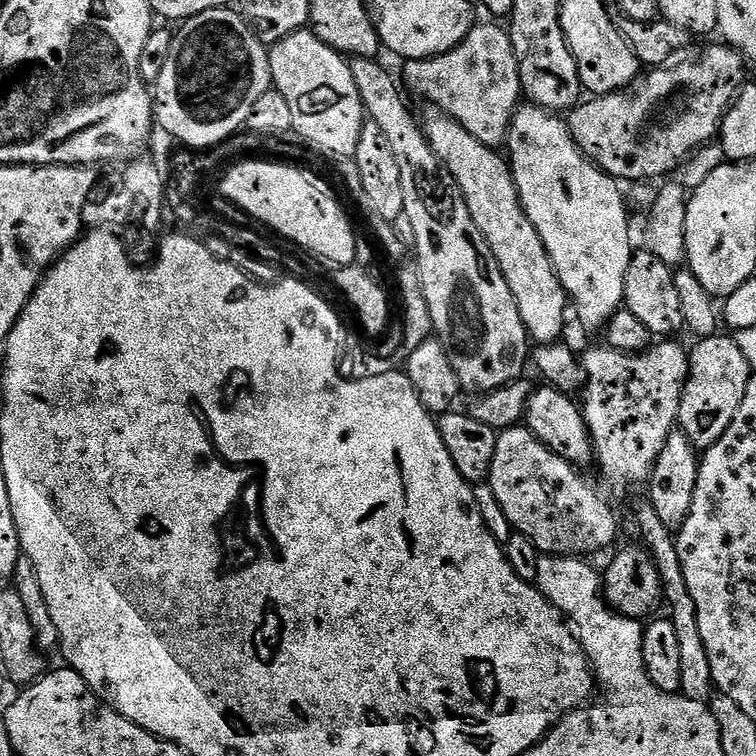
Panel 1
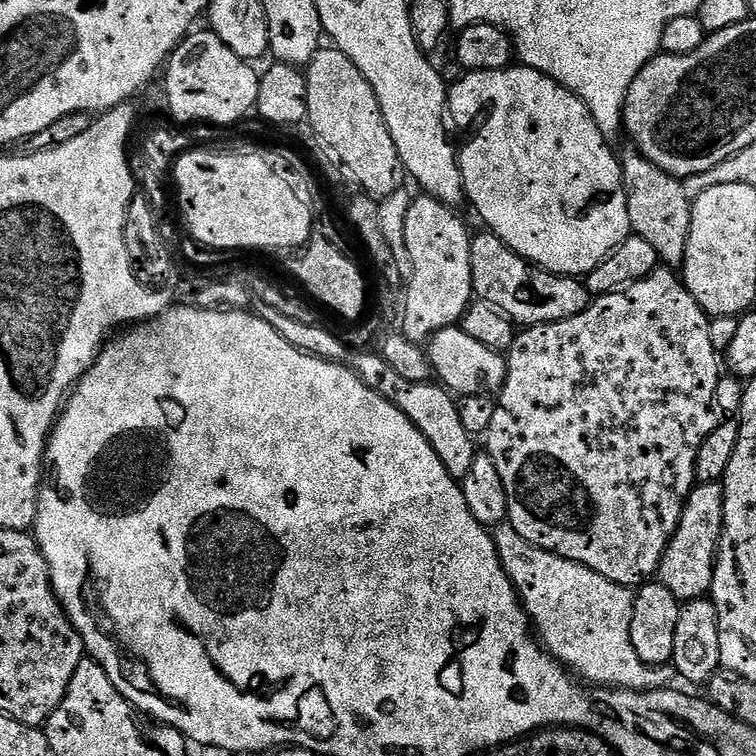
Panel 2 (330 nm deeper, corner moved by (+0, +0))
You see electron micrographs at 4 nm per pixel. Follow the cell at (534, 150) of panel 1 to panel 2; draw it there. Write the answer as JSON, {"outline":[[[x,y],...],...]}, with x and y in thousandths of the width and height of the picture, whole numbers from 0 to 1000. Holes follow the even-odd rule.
{"outline":[[[673,87],[647,95],[619,95],[603,112],[599,110],[594,115],[590,148],[597,157],[599,153],[608,164],[624,164],[639,148],[646,148],[640,165],[615,188],[614,196],[611,190],[606,201],[614,258],[622,270],[624,267],[626,278],[640,290],[639,300],[653,308],[671,328],[684,333],[700,349],[708,349],[710,354],[720,354],[735,365],[772,368],[778,361],[784,360],[836,307],[831,282],[831,253],[825,250],[825,224],[821,208],[810,202],[811,192],[796,177],[796,172],[791,172],[778,142],[763,127],[754,124],[754,119],[733,108],[733,103],[692,87]]]}

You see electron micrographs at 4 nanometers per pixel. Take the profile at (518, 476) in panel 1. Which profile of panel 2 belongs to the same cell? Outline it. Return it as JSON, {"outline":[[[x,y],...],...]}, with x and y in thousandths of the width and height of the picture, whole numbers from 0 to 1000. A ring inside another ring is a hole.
{"outline":[[[869,357],[852,370],[831,376],[800,392],[787,393],[778,407],[770,410],[770,415],[759,415],[759,421],[726,429],[705,429],[684,443],[669,467],[672,493],[659,520],[653,554],[648,557],[643,573],[643,598],[653,606],[664,643],[669,643],[672,688],[677,698],[685,701],[690,712],[696,712],[696,717],[730,730],[734,735],[765,743],[796,759],[796,765],[811,767],[813,772],[847,775],[872,758],[873,741],[884,718],[889,716],[889,708],[894,705],[894,697],[899,694],[910,655],[922,639],[923,595],[950,560],[947,517],[955,496],[955,476],[944,452],[939,452],[940,430],[937,414],[923,405],[918,389],[913,389],[903,369],[893,358]]]}

